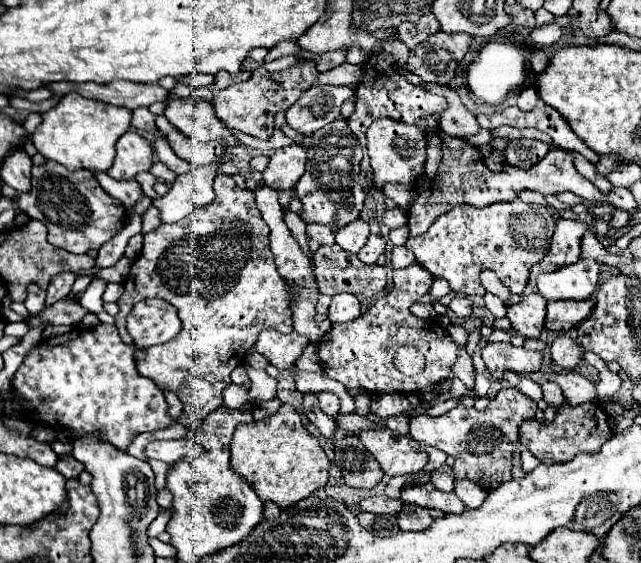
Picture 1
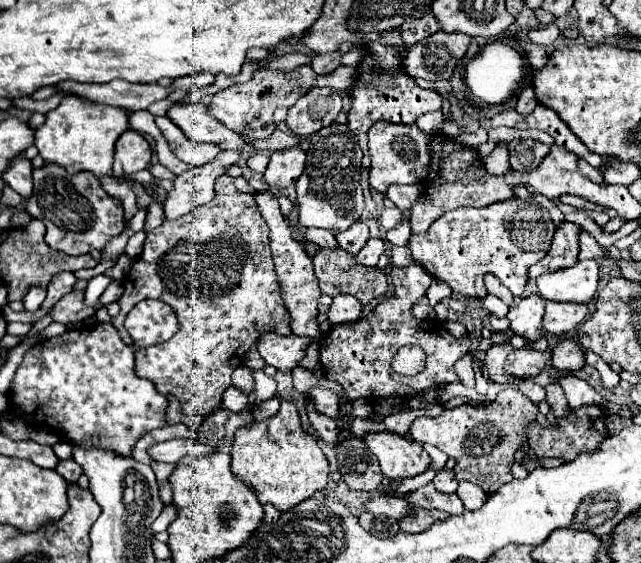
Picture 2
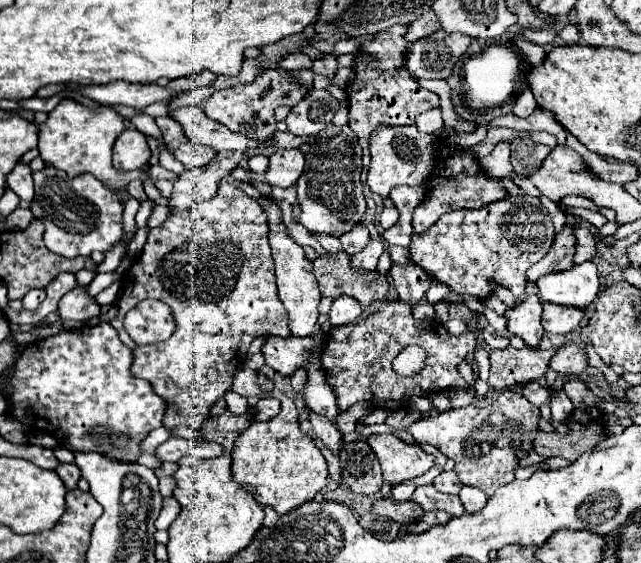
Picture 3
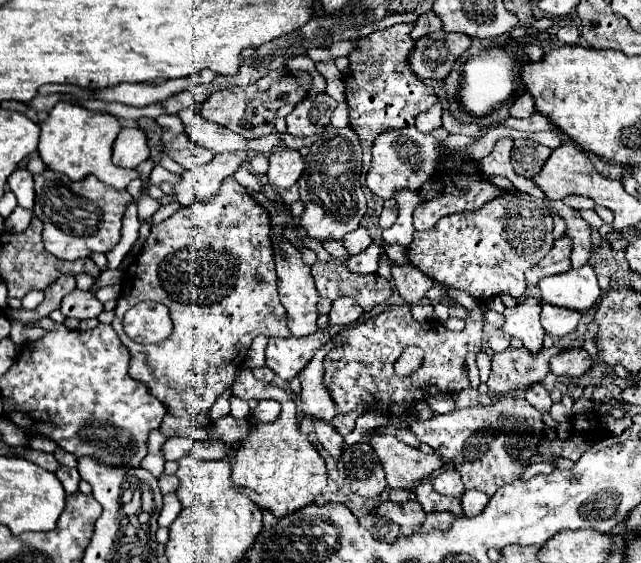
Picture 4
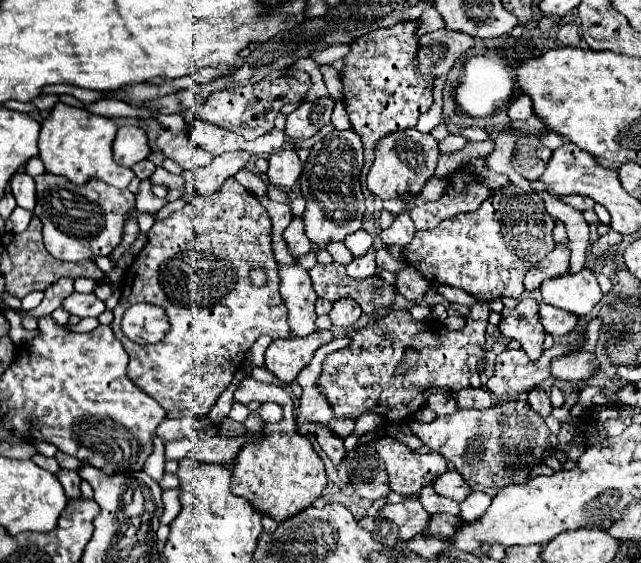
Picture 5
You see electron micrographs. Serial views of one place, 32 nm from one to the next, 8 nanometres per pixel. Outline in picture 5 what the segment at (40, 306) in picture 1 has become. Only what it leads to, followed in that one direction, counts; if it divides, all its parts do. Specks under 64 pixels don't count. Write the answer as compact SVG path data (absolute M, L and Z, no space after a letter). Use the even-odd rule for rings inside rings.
M30 292L30 294L26 294L26 296L22 298L22 310L32 310L32 308L36 308L36 306L42 302L42 298L44 298L44 292Z

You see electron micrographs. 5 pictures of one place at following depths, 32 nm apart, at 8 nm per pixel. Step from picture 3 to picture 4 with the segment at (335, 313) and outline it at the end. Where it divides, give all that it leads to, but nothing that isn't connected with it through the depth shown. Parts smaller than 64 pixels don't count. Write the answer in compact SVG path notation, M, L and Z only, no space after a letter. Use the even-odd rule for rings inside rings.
M338 298L332 302L332 310L330 310L330 324L334 326L350 326L354 324L360 316L364 314L362 306L358 306L358 302L354 302L354 298Z

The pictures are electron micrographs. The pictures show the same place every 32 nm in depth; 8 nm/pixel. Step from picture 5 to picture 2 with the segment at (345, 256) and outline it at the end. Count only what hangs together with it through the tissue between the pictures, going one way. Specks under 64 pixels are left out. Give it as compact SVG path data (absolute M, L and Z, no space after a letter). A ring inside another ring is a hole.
M306 228L306 238L310 242L316 242L320 248L334 248L338 246L334 234L326 228Z

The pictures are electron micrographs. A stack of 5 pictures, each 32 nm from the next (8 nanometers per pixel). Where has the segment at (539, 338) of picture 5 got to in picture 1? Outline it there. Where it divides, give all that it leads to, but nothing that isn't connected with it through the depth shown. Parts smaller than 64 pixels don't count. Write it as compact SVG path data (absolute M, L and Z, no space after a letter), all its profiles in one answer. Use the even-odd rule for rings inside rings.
M538 292L526 294L516 304L508 306L506 316L512 322L512 328L516 328L520 334L536 338L546 322L546 298L542 298Z

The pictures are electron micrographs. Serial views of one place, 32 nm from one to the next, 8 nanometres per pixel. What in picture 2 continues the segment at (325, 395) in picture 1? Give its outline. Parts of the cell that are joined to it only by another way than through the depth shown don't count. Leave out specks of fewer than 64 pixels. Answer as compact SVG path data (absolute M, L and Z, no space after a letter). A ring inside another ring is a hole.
M316 388L316 390L312 390L312 398L314 398L316 408L318 408L322 414L326 414L326 416L330 416L330 418L334 418L334 420L338 418L340 400L334 392L330 392L330 390L322 390L322 388Z

